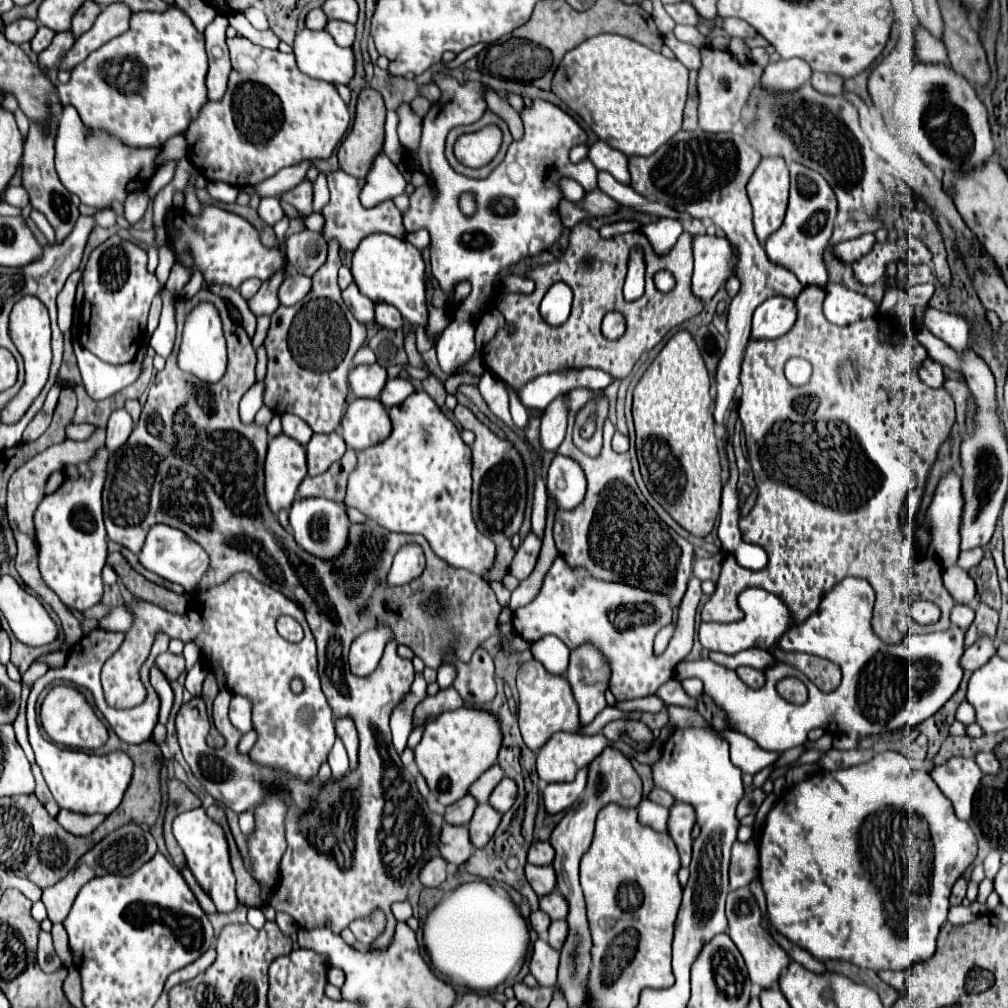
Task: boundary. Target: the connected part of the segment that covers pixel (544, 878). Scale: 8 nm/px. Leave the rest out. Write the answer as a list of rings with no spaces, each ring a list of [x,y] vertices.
[[[528,864],[526,866],[526,878],[532,886],[532,890],[542,898],[546,896],[548,892],[556,890],[556,872],[552,866],[532,866]]]

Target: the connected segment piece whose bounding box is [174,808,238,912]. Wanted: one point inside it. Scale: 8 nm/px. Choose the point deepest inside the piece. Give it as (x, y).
(204, 843)

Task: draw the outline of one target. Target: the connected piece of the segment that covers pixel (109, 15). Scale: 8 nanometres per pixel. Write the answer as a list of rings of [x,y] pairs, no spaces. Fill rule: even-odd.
[[[110,4],[110,6],[106,6],[100,12],[100,16],[96,18],[94,26],[88,32],[84,32],[80,38],[76,38],[74,46],[62,58],[60,70],[72,70],[80,62],[84,62],[90,52],[98,50],[108,40],[112,40],[118,34],[126,32],[130,14],[132,12],[130,12],[130,8],[126,4]]]

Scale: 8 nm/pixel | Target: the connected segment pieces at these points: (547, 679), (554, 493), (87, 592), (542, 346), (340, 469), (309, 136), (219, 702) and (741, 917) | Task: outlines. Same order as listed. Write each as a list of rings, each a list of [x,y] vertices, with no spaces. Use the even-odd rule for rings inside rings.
[[[528,660],[520,666],[518,678],[516,678],[518,694],[520,694],[520,732],[526,742],[526,746],[532,752],[538,752],[546,740],[556,732],[580,732],[582,724],[578,722],[578,704],[574,700],[572,688],[564,676],[550,676],[538,660]]]
[[[556,454],[548,468],[546,488],[556,510],[574,510],[586,496],[586,474],[576,460]]]
[[[102,448],[90,462],[68,466],[64,484],[48,494],[34,514],[42,578],[66,606],[76,610],[92,608],[104,594],[102,568],[108,558],[108,536],[102,520],[102,486],[108,456],[108,450]]]
[[[580,222],[578,226],[574,226],[570,230],[570,246],[568,250],[552,264],[548,266],[538,266],[534,270],[528,272],[528,278],[532,278],[536,282],[536,290],[528,296],[524,294],[502,294],[500,300],[498,300],[498,310],[504,314],[506,322],[514,326],[514,330],[510,332],[508,328],[502,328],[498,330],[496,338],[492,342],[488,342],[482,350],[484,354],[484,364],[488,370],[492,370],[500,380],[508,382],[510,386],[514,388],[522,388],[522,384],[528,384],[530,380],[542,376],[542,374],[548,374],[548,372],[558,372],[558,368],[602,368],[606,370],[610,376],[614,378],[624,378],[632,372],[634,364],[638,362],[638,358],[652,350],[672,328],[680,326],[682,322],[694,318],[698,312],[700,312],[700,302],[698,298],[694,296],[692,292],[692,270],[694,270],[694,254],[692,254],[692,236],[688,232],[682,232],[682,236],[678,238],[676,246],[666,254],[666,256],[656,256],[648,238],[638,230],[638,232],[630,232],[630,234],[622,234],[622,236],[614,236],[612,240],[602,240],[598,230],[594,230],[590,224],[586,222]],[[634,248],[642,248],[644,252],[644,262],[646,262],[646,294],[634,302],[626,302],[624,296],[622,296],[622,286],[624,286],[624,278],[626,278],[626,258],[630,258],[630,252]],[[586,256],[592,256],[594,258],[594,264],[590,268],[586,268],[584,264],[584,258]],[[658,270],[670,270],[676,278],[676,288],[668,294],[660,294],[654,286],[654,274]],[[556,282],[566,282],[572,292],[574,292],[574,304],[572,304],[572,314],[570,318],[554,328],[554,326],[548,326],[542,318],[540,318],[540,312],[538,312],[538,302],[544,298],[544,294],[548,292],[548,288]],[[610,310],[620,310],[624,316],[626,316],[626,334],[620,338],[620,340],[606,340],[600,332],[600,322],[604,318],[606,312]]]
[[[348,448],[342,460],[334,462],[324,474],[320,476],[306,476],[298,488],[298,494],[304,498],[322,496],[334,502],[344,502],[346,496],[346,480],[356,464],[356,450]]]
[[[236,36],[228,40],[232,72],[228,90],[222,100],[208,102],[198,120],[186,132],[188,158],[206,180],[222,180],[232,186],[256,186],[286,166],[294,166],[306,158],[328,158],[348,130],[348,106],[340,98],[336,86],[304,76],[292,54],[268,50]]]
[[[222,690],[212,708],[212,720],[218,728],[218,732],[226,738],[226,746],[222,750],[214,750],[206,744],[206,736],[210,730],[210,718],[204,706],[202,698],[192,698],[190,702],[182,704],[178,716],[176,716],[176,730],[178,730],[178,742],[182,748],[182,754],[192,768],[194,776],[200,780],[200,784],[206,788],[208,794],[214,796],[214,800],[222,802],[224,806],[232,808],[236,814],[248,812],[252,808],[258,808],[262,804],[262,796],[266,794],[266,788],[270,788],[270,780],[274,780],[274,772],[266,772],[266,768],[258,768],[258,764],[250,764],[248,754],[238,752],[238,742],[242,734],[238,728],[234,728],[228,720],[228,702],[232,694],[228,690]]]
[[[738,888],[738,890],[732,890],[728,894],[728,898],[726,898],[726,918],[728,918],[730,938],[734,940],[740,954],[744,956],[752,982],[758,984],[760,988],[774,986],[780,978],[782,968],[786,968],[790,964],[790,958],[786,956],[786,952],[782,952],[782,948],[778,948],[778,942],[762,928],[762,924],[760,924],[762,912],[760,912],[760,908],[756,904],[756,898],[750,892],[750,888]]]

